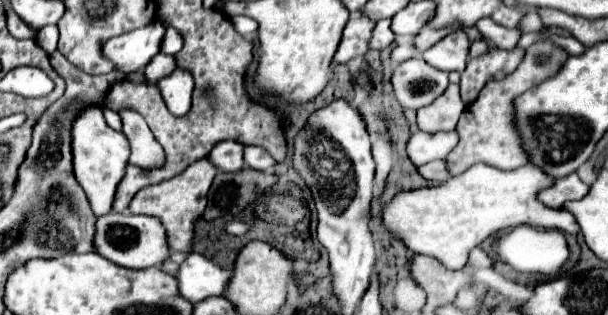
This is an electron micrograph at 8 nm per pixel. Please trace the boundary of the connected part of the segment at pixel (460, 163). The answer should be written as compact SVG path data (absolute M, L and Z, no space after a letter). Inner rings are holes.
M540 42L526 50L526 58L518 66L518 70L514 70L512 74L508 74L502 80L486 82L484 88L480 90L478 98L468 108L464 108L464 112L458 120L456 132L460 136L460 142L444 160L448 174L458 176L476 162L484 162L498 170L514 170L514 168L526 164L526 154L522 154L522 146L518 146L518 134L514 134L514 120L512 120L514 110L512 110L510 102L518 94L526 92L530 86L536 86L538 82L546 80L548 76L554 76L556 68L566 58L568 58L568 54L564 50L556 48L554 44ZM538 58L544 58L544 60L538 62Z

